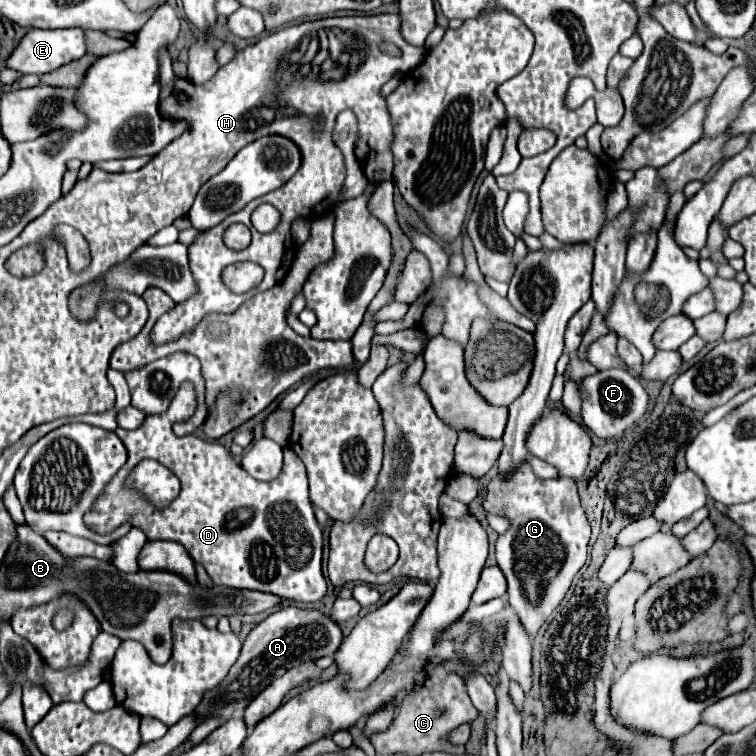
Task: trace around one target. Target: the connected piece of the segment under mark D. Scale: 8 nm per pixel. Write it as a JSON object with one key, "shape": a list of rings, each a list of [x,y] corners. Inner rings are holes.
{"shape":[[[165,414],[147,416],[143,426],[137,430],[117,428],[117,436],[123,440],[129,458],[125,466],[109,482],[103,496],[99,496],[93,508],[85,514],[87,526],[91,526],[99,534],[107,534],[115,530],[123,522],[123,518],[127,518],[131,520],[133,526],[139,526],[149,540],[173,540],[183,544],[185,550],[191,554],[191,558],[207,570],[209,578],[217,586],[269,592],[279,598],[293,600],[297,604],[319,602],[325,596],[327,586],[321,574],[323,532],[315,520],[313,506],[309,500],[305,464],[299,460],[299,456],[295,456],[295,452],[291,452],[291,448],[285,448],[285,462],[279,478],[275,478],[273,482],[259,482],[253,480],[253,476],[249,476],[243,470],[243,466],[233,458],[233,454],[219,442],[205,442],[193,434],[183,438],[175,436]],[[145,458],[161,462],[181,480],[181,494],[163,510],[155,508],[143,494],[135,490],[125,492],[125,488],[129,488],[127,486],[129,472]]]}

